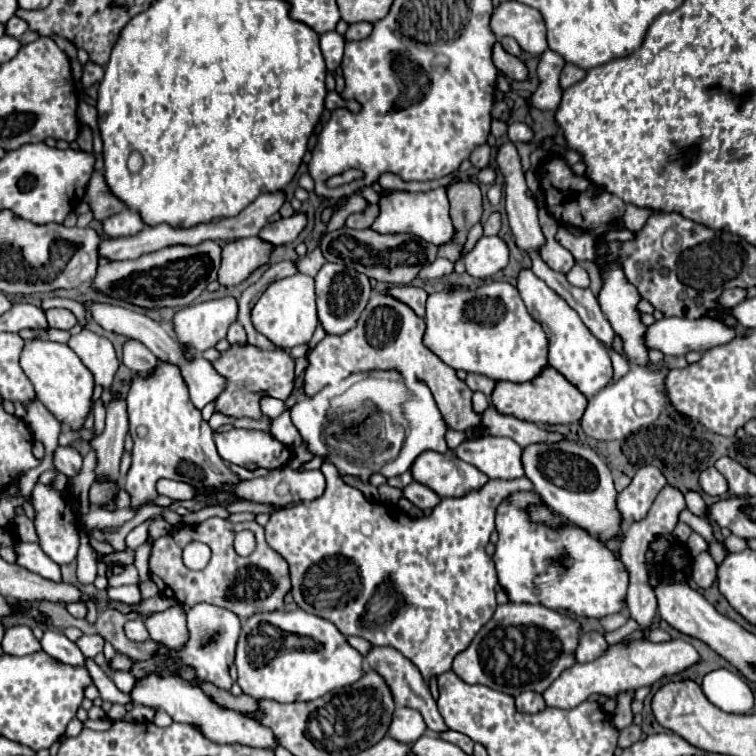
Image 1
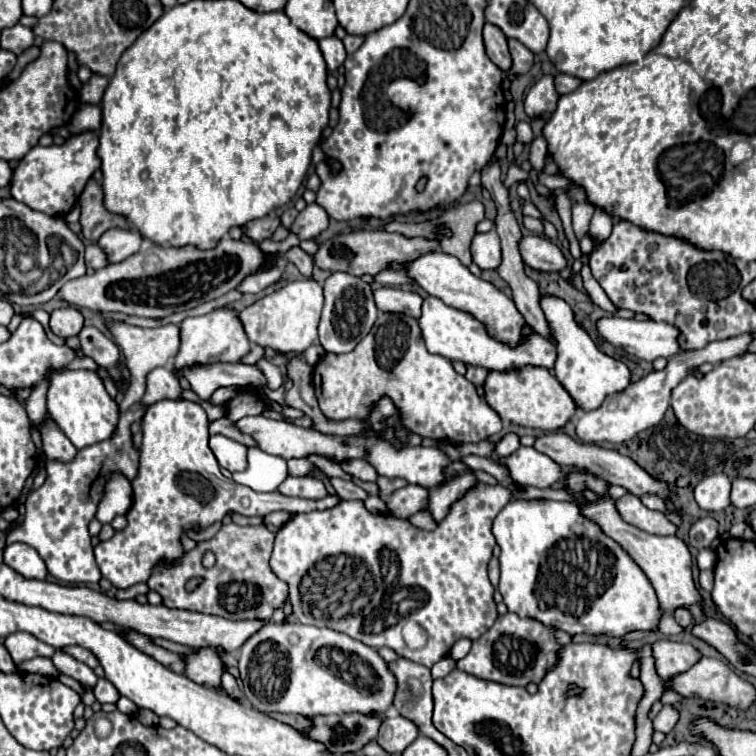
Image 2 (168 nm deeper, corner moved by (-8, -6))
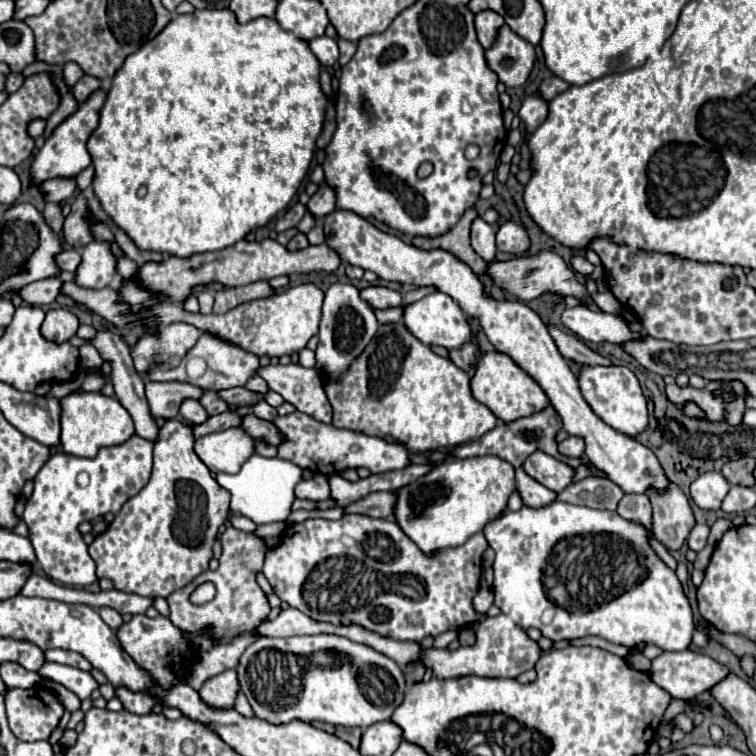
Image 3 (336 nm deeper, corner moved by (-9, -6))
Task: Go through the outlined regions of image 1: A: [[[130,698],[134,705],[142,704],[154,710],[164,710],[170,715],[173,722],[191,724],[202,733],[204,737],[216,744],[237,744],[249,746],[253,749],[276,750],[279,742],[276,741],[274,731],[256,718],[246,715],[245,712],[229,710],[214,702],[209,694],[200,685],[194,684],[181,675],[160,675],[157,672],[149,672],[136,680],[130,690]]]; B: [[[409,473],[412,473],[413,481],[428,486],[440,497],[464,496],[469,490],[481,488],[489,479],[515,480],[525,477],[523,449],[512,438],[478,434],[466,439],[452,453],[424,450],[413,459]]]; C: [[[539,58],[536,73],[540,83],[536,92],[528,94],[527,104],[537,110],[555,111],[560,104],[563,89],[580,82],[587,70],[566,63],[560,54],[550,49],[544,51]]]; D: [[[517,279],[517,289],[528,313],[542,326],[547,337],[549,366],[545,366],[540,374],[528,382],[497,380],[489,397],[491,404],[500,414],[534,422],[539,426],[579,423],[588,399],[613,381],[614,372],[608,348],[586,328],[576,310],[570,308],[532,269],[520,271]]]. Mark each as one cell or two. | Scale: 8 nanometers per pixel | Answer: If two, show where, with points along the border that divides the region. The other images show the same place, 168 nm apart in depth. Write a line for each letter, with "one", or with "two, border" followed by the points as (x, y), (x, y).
A: one
B: two, border (454, 453), (469, 464), (474, 465), (488, 479)
C: two, border (566, 63), (561, 68), (558, 77), (558, 84), (562, 89)
D: two, border (549, 364), (559, 371), (587, 399)

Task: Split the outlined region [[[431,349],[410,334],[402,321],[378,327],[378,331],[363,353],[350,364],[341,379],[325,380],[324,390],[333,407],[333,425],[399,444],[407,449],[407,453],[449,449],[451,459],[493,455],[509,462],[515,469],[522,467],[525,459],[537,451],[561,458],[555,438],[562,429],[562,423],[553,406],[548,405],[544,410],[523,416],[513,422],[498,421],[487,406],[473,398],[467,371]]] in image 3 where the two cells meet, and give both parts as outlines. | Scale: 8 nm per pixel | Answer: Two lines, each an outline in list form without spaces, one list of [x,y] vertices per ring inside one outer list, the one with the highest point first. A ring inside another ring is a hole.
[[[402,321],[378,327],[378,331],[363,353],[350,364],[341,379],[325,380],[324,390],[333,407],[333,425],[399,444],[407,449],[407,453],[450,450],[479,440],[483,434],[495,428],[498,418],[487,406],[473,398],[467,371],[431,349],[410,334]]]
[[[546,406],[544,410],[535,412],[530,416],[513,420],[513,422],[498,421],[495,428],[483,434],[479,440],[468,442],[450,449],[449,456],[451,459],[465,459],[476,456],[497,456],[512,464],[515,469],[522,467],[525,459],[537,451],[550,454],[554,458],[561,458],[558,451],[558,444],[555,440],[557,433],[562,429],[561,418],[553,406]]]

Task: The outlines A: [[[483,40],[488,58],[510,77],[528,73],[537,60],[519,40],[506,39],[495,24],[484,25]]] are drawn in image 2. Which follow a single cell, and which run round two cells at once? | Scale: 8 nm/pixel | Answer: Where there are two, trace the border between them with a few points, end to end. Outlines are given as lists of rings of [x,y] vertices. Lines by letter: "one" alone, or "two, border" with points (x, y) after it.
A: two, border (507, 39), (506, 43), (511, 57), (511, 67), (508, 70), (508, 74)

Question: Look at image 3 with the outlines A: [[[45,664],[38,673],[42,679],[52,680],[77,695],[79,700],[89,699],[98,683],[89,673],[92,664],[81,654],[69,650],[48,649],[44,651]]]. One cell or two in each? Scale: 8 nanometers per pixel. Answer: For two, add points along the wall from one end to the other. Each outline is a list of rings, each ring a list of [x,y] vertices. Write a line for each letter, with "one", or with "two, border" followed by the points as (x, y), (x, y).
A: two, border (45, 663), (47, 661), (55, 661), (88, 671)

